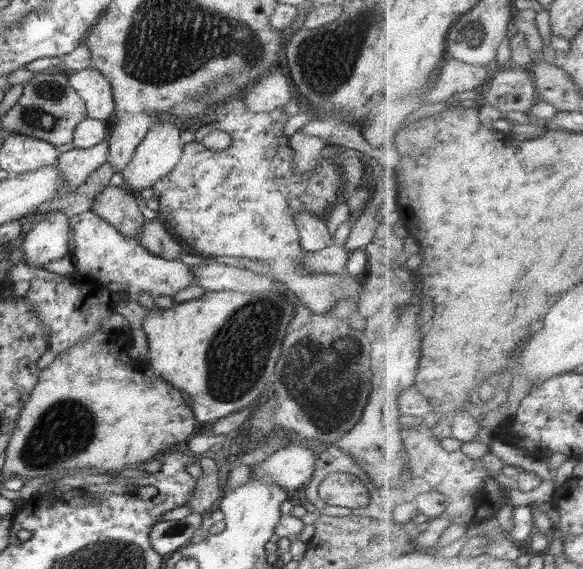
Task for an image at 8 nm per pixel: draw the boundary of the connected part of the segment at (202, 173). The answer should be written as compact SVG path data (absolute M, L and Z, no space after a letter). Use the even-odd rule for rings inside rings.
M246 91L241 92L241 94L237 94L237 96L233 96L230 101L227 101L223 105L218 105L214 107L212 111L207 111L209 116L213 119L209 121L209 123L205 123L202 127L199 127L197 131L194 131L195 139L193 142L183 144L181 159L175 165L175 168L169 172L169 174L163 176L163 179L155 182L153 184L154 191L154 199L159 202L159 210L156 212L158 214L157 218L161 220L161 222L167 227L167 229L186 247L189 251L195 251L195 253L199 253L205 257L239 257L246 258L249 260L264 261L265 264L269 265L270 271L268 275L275 279L275 281L279 281L279 283L283 283L289 291L295 293L297 297L299 297L299 301L305 305L305 307L309 307L311 311L315 314L325 314L329 309L333 309L333 305L335 303L339 303L339 301L343 301L345 297L347 299L351 299L353 297L353 301L357 301L359 303L359 293L363 291L364 282L362 277L351 276L345 273L339 274L330 274L330 273L313 273L309 274L309 272L305 272L303 268L299 268L302 265L304 259L304 249L299 244L299 232L297 232L297 224L295 224L295 215L299 213L299 211L307 211L307 213L311 213L311 215L317 215L317 217L326 218L330 211L332 210L335 202L340 198L338 193L342 191L342 188L349 187L353 181L350 178L347 178L342 168L340 167L340 163L336 158L325 158L322 156L317 156L317 166L313 168L313 170L309 170L307 174L305 174L305 178L301 178L301 174L297 176L297 168L295 168L295 152L293 152L293 148L291 148L291 142L289 142L290 137L283 132L283 127L285 127L285 123L287 123L287 113L285 113L285 109L279 108L274 111L267 111L266 113L254 113L248 109L246 105ZM214 129L222 129L231 135L231 145L222 151L211 151L203 145L203 138L208 133L211 133Z

